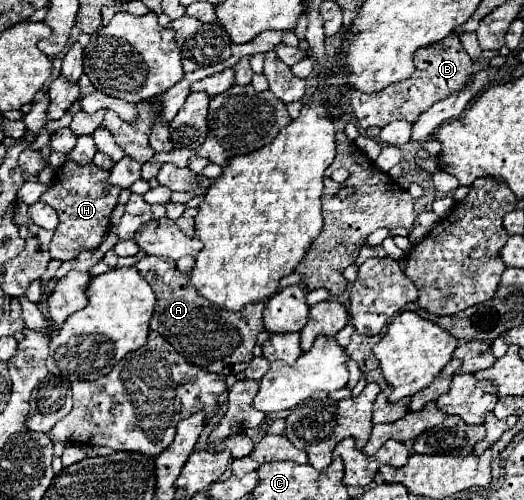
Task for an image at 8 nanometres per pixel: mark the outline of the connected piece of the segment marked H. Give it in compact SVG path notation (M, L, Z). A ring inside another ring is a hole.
M67 161L49 189L41 195L41 201L51 205L59 215L59 227L55 229L55 235L51 239L49 251L51 259L59 261L71 261L81 251L95 251L103 239L109 233L109 217L113 207L117 205L117 197L121 193L121 187L115 187L109 183L109 171L97 167L95 163L89 165L77 165L75 161Z

